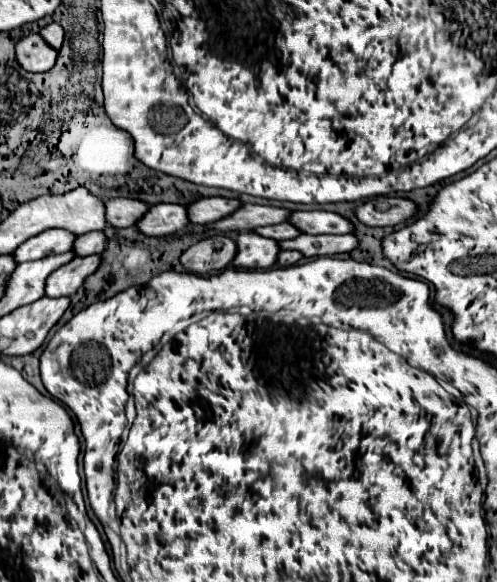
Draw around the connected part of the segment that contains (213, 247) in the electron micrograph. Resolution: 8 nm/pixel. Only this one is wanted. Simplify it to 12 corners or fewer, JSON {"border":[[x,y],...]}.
{"border":[[215,234],[187,248],[187,272],[209,274],[237,256],[235,240]]}

